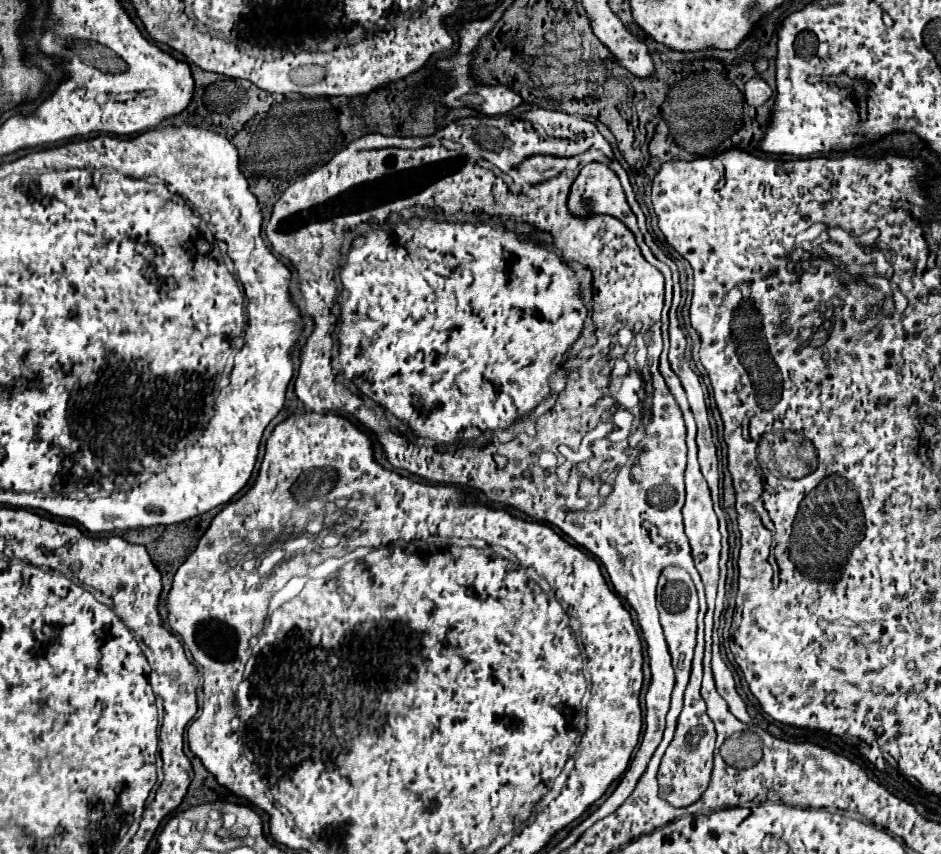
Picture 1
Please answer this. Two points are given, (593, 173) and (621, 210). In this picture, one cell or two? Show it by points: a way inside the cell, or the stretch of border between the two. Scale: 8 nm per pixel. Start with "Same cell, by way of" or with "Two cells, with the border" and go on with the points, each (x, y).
Same cell, by way of (598, 175), (605, 202)

